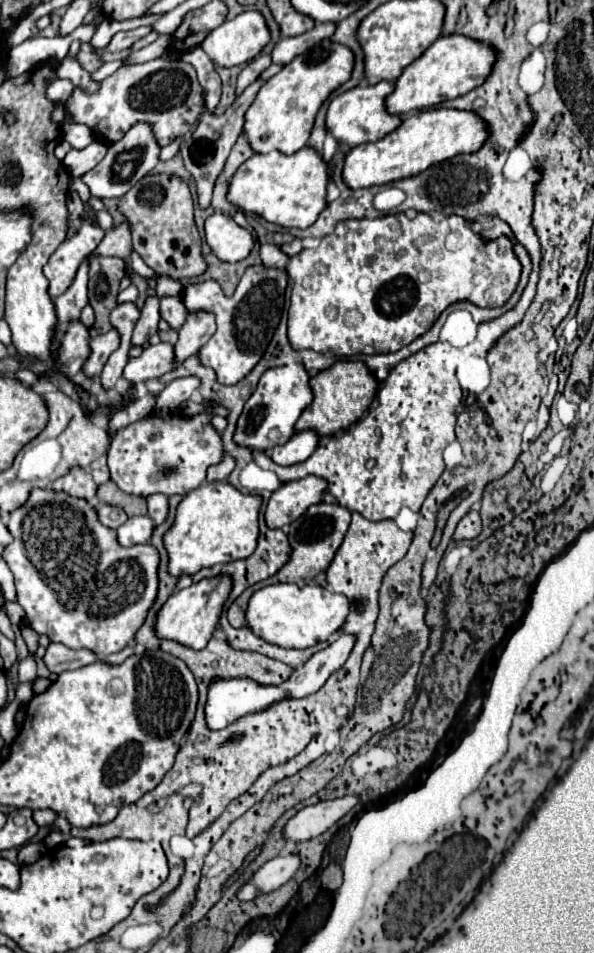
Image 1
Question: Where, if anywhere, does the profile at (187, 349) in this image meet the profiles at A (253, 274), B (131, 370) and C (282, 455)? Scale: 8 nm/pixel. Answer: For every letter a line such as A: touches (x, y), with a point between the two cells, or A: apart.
A: touches (215, 325)
B: touches (172, 356)
C: apart

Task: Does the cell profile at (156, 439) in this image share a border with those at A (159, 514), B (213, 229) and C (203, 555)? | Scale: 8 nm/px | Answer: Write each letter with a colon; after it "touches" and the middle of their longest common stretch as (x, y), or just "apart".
A: touches (158, 492)
B: apart
C: touches (194, 487)

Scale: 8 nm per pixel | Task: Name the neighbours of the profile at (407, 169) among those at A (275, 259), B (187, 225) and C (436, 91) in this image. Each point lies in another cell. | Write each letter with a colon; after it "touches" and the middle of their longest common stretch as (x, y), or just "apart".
A: apart
B: apart
C: touches (429, 108)

